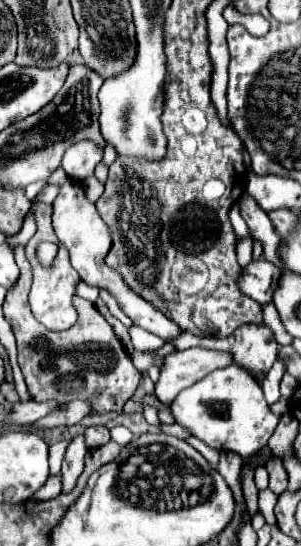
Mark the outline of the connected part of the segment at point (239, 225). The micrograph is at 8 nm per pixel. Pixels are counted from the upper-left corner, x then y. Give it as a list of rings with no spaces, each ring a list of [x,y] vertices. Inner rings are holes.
[[[234,204],[228,215],[236,235],[243,236],[244,238],[252,238],[244,219],[240,215],[238,205]]]

